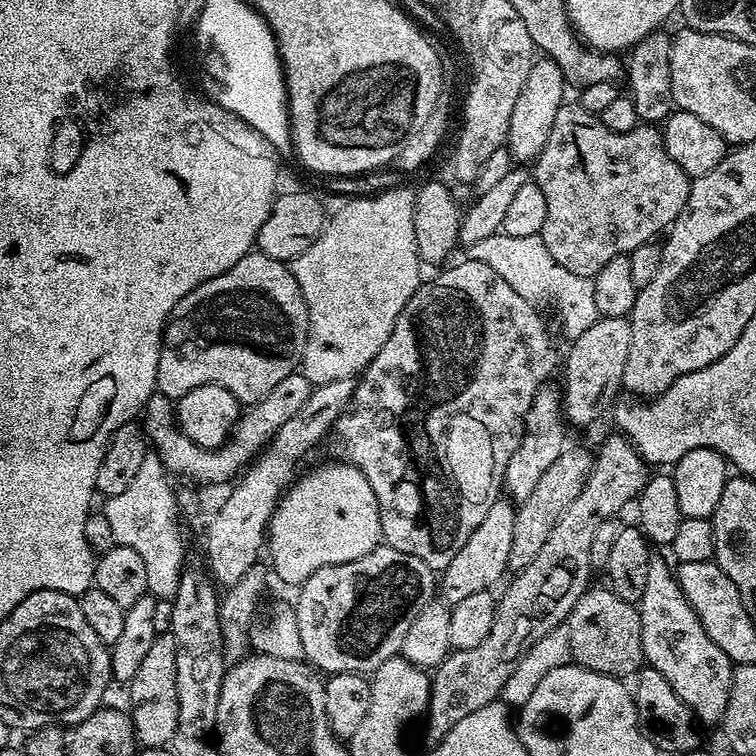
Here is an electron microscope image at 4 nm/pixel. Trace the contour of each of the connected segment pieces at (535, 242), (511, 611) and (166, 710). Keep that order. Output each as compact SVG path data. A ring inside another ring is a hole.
M503 230L495 232L490 238L482 238L478 245L478 259L490 266L494 274L504 281L526 302L543 306L549 304L556 311L556 320L560 323L562 331L568 335L569 341L577 340L594 322L598 319L598 313L594 306L594 286L587 276L570 274L566 266L558 266L546 250L544 239L541 236L531 236L530 238L514 238L506 234Z
M612 434L612 437L601 446L600 453L595 453L592 469L586 478L586 486L582 486L582 494L578 494L578 498L574 498L574 502L566 506L562 518L558 518L554 530L550 530L550 538L546 538L542 550L534 554L534 562L515 573L511 577L513 580L507 581L508 589L502 594L499 593L494 610L494 622L490 622L490 634L486 634L486 638L482 638L482 642L478 642L478 646L470 650L458 648L449 652L448 657L431 673L432 689L426 713L428 725L424 728L424 736L428 739L429 745L440 743L440 739L455 724L462 722L462 718L474 714L474 710L482 710L482 706L497 703L501 699L506 681L510 679L510 674L514 674L514 666L518 666L518 662L524 656L524 651L534 646L534 642L538 642L546 634L550 634L550 630L561 627L567 621L570 610L574 610L574 602L578 602L578 598L590 587L588 575L593 575L594 572L590 562L590 541L594 539L594 533L598 526L602 526L602 522L613 519L620 514L616 512L622 511L627 504L629 507L635 501L648 477L643 457L636 452L636 447L631 442L619 434Z
M171 631L156 635L146 658L138 665L138 674L127 685L128 700L132 703L130 715L132 729L136 732L136 743L140 748L163 748L171 745L174 730L178 730L178 682L176 681L176 647Z

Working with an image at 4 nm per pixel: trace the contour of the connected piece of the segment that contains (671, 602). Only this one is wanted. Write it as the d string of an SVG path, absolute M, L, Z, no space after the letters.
M653 558L650 562L646 590L642 590L638 607L647 667L658 670L658 674L666 678L670 690L690 706L701 725L719 725L726 714L726 702L730 702L734 665L715 642L710 642L710 634L706 634L666 561Z

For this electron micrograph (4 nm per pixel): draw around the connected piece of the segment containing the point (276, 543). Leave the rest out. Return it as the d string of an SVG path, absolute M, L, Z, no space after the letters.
M324 464L297 479L281 495L266 533L271 571L284 584L299 586L319 568L354 562L381 547L382 522L378 498L355 464Z

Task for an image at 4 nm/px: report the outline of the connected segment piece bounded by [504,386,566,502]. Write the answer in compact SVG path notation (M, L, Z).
M545 386L534 394L534 402L530 402L530 410L524 419L524 432L521 434L516 448L508 456L504 464L504 488L513 501L519 502L534 491L534 486L546 474L546 469L563 454L566 447L564 428L566 421L562 415L562 392L559 387Z

